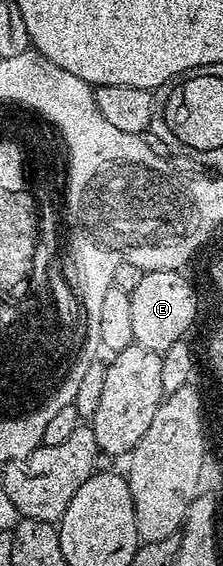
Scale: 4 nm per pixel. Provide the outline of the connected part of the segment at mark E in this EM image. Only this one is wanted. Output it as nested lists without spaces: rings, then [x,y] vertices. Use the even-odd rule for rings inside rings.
[[[146,271],[131,295],[134,344],[152,351],[166,351],[182,342],[197,319],[197,295],[181,271]]]

